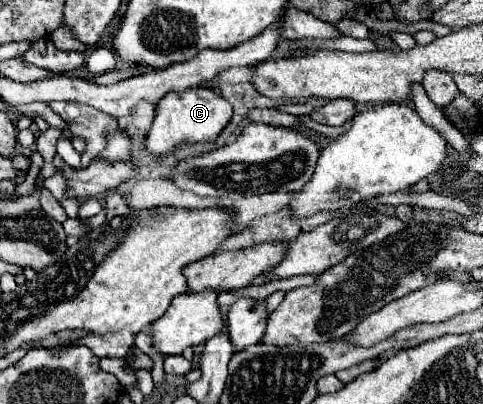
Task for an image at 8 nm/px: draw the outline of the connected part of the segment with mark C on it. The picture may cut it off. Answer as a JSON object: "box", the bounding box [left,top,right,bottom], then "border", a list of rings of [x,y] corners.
{"box":[147,88,233,156],"border":[[[187,88],[183,92],[169,92],[157,102],[157,116],[147,134],[147,150],[155,156],[169,154],[175,146],[185,142],[211,142],[227,126],[233,116],[231,104],[215,94],[211,88]]]}

